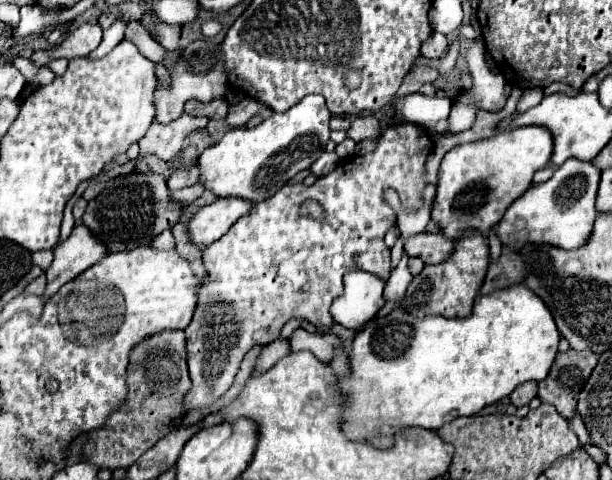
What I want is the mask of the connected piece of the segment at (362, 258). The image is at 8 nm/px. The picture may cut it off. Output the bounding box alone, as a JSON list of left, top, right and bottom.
[184,125,432,411]

